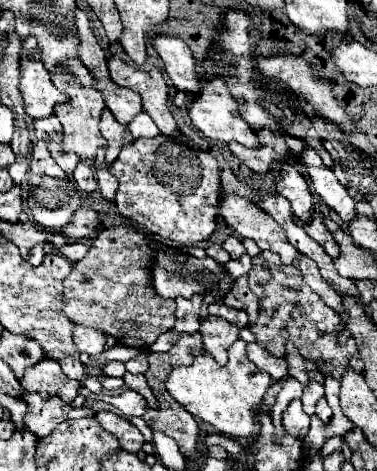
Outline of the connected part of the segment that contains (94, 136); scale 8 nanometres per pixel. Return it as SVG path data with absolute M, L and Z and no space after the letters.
M72 60L72 76L76 76L78 80L68 80L68 76L52 76L56 86L62 86L62 90L66 94L70 94L70 100L66 104L58 104L54 108L54 114L58 116L60 124L62 124L62 132L64 132L64 150L78 154L80 160L94 160L98 148L106 148L106 140L98 130L98 120L100 114L104 110L104 98L102 94L94 88L94 76L90 76L90 72L84 68L84 64L80 60Z

